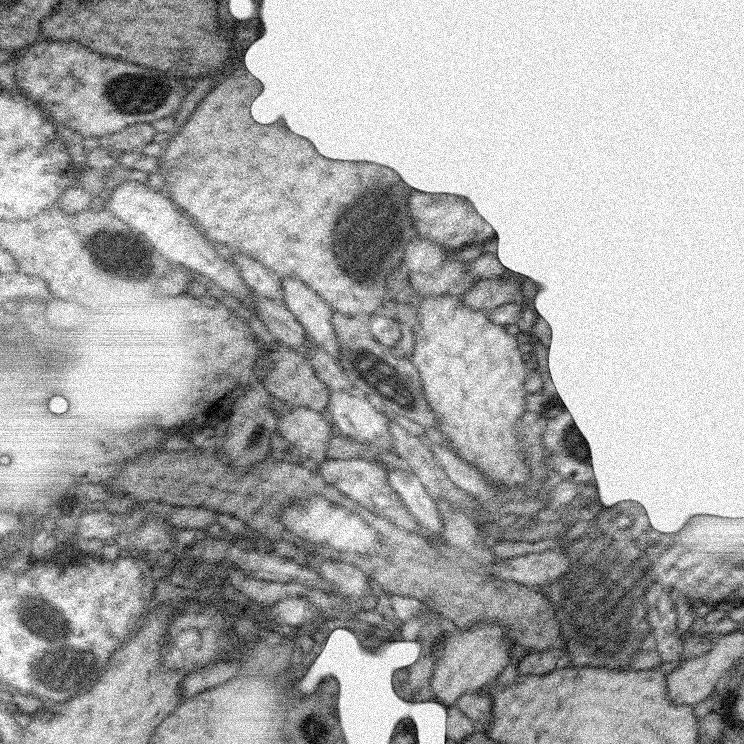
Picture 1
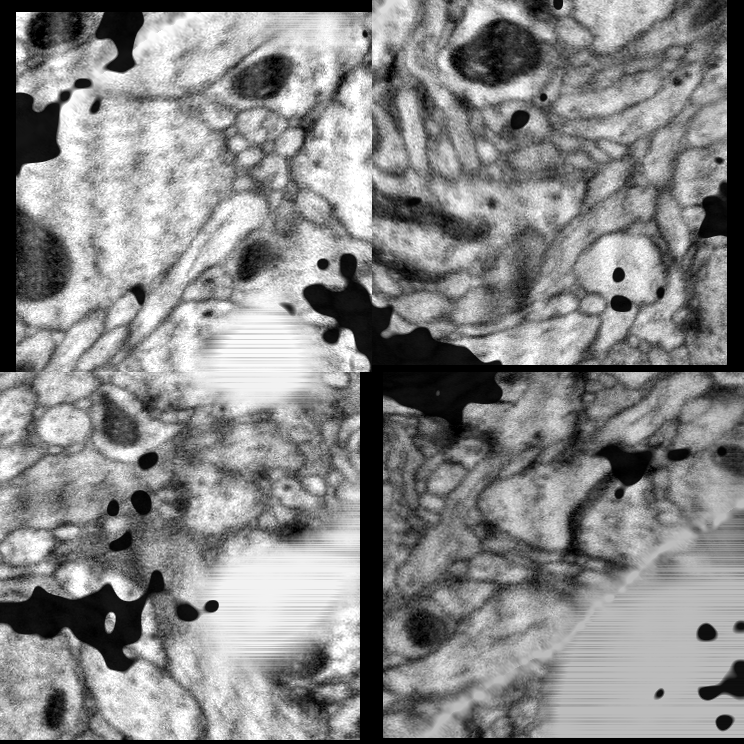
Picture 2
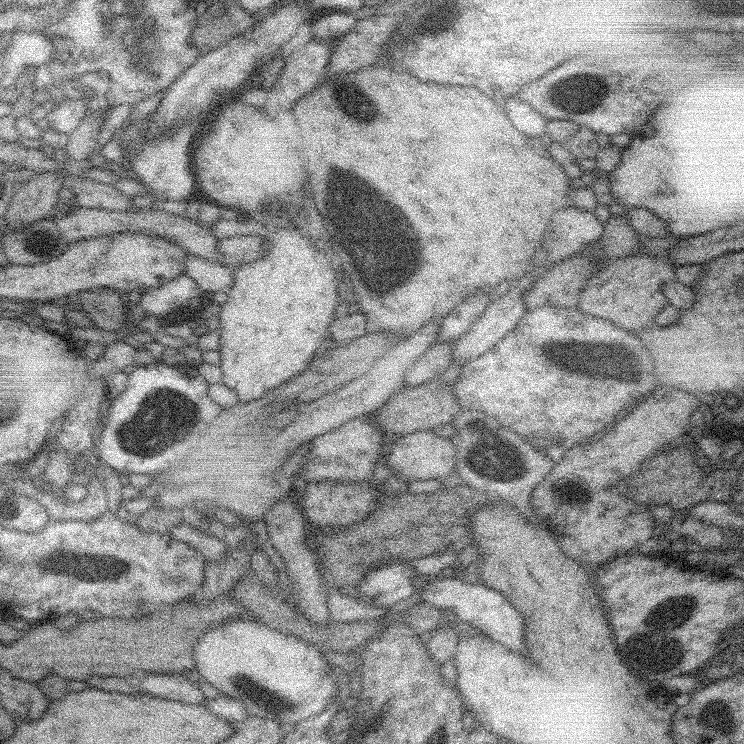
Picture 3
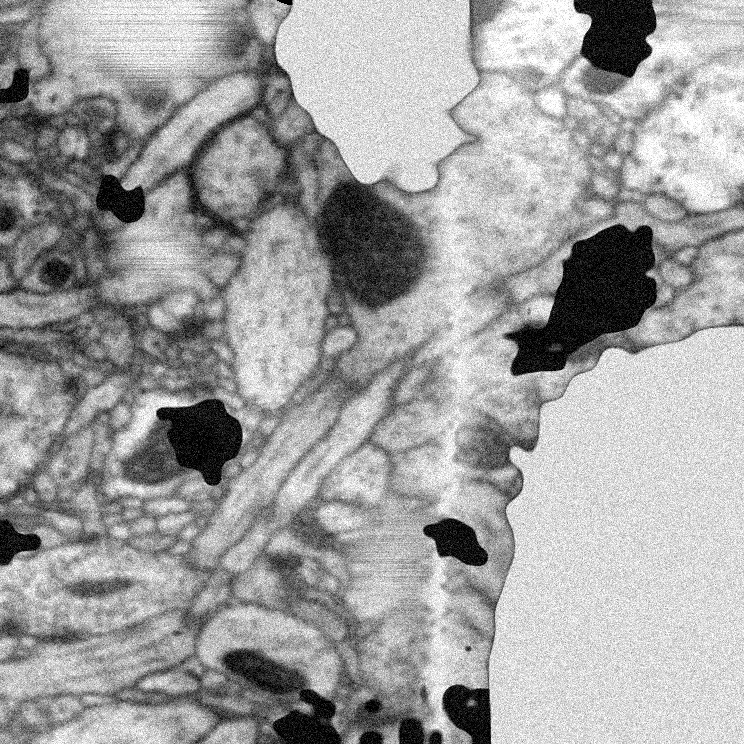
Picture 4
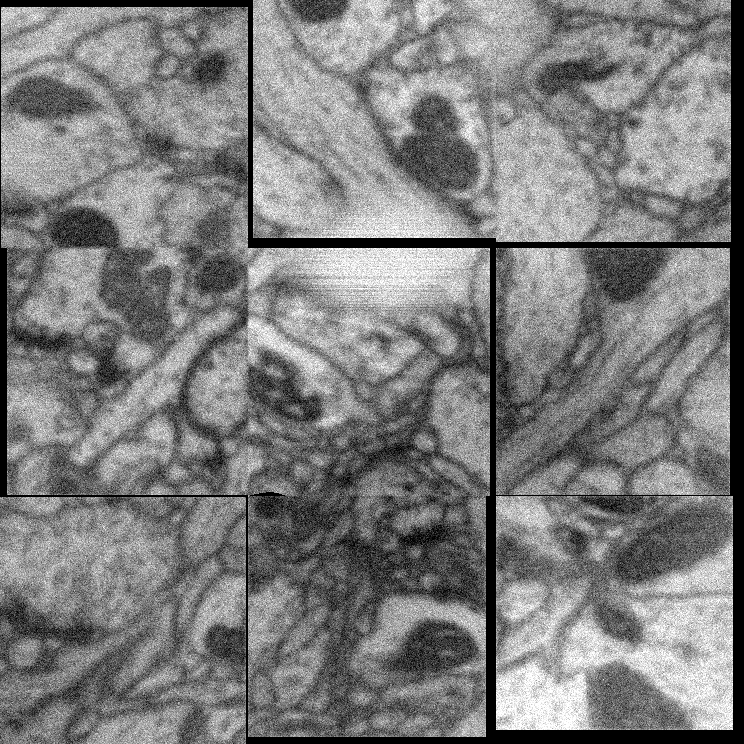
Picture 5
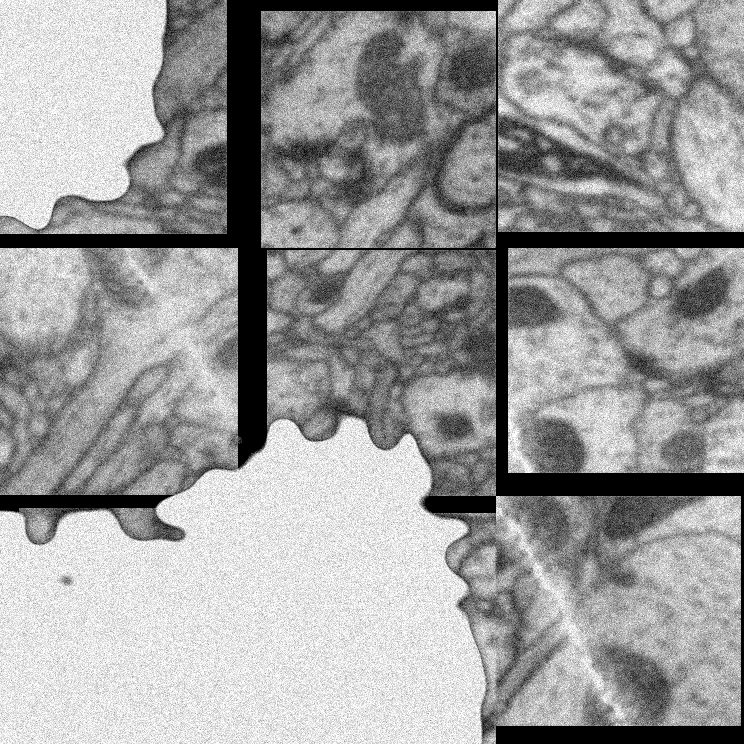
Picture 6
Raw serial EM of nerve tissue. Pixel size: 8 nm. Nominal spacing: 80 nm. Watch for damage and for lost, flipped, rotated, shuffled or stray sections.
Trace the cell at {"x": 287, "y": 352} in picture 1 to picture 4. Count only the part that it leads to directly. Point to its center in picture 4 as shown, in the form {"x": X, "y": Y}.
{"x": 407, "y": 426}

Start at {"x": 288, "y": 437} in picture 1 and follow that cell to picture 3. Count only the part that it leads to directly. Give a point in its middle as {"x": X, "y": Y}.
{"x": 423, "y": 457}

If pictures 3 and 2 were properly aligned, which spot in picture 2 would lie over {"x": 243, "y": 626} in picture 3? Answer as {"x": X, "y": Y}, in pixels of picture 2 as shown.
{"x": 607, "y": 236}

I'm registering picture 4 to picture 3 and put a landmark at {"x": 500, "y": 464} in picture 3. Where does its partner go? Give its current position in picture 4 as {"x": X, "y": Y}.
{"x": 488, "y": 449}

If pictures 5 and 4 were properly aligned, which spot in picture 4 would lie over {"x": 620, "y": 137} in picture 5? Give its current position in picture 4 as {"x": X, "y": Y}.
{"x": 632, "y": 143}

